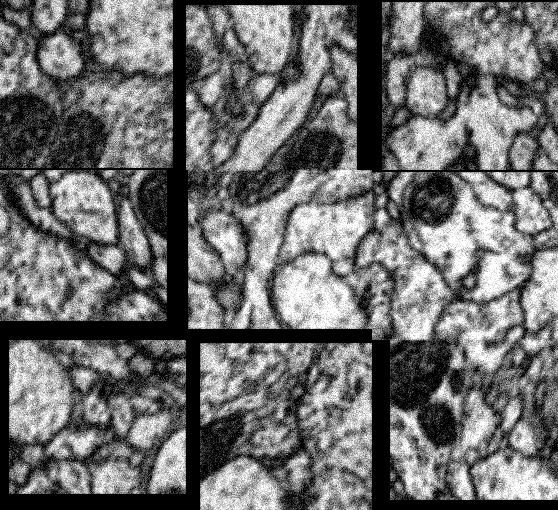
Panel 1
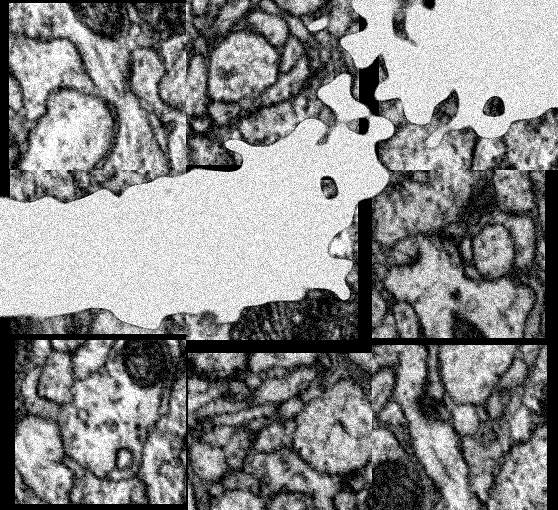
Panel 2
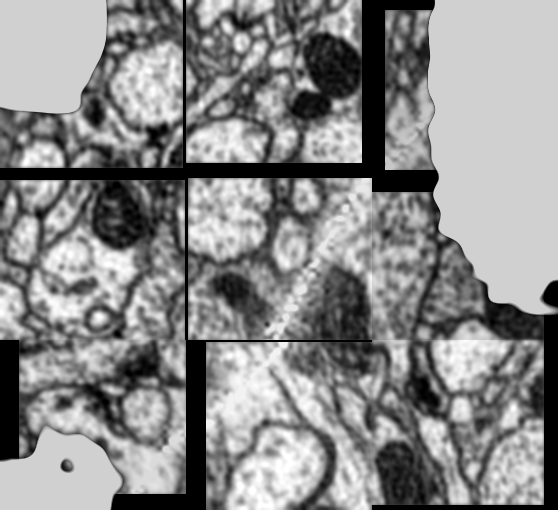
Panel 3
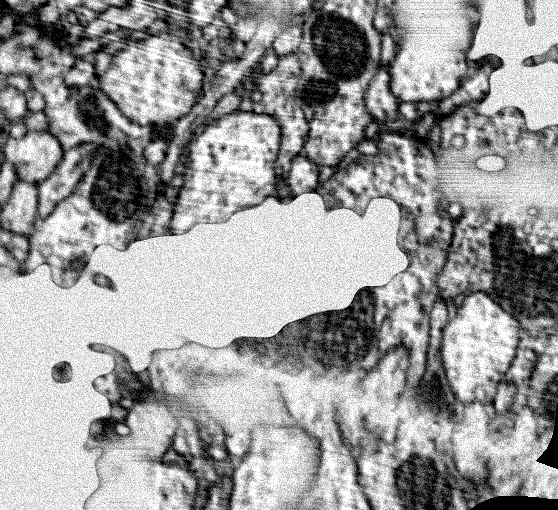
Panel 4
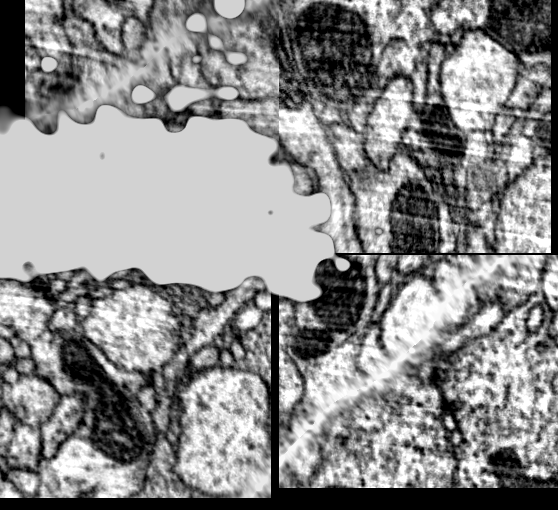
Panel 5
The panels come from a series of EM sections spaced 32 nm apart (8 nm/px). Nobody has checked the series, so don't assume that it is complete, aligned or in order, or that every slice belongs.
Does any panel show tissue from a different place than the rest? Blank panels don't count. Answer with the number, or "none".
none

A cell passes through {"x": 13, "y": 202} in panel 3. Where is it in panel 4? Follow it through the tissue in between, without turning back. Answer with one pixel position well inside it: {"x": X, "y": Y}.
{"x": 1, "y": 190}

